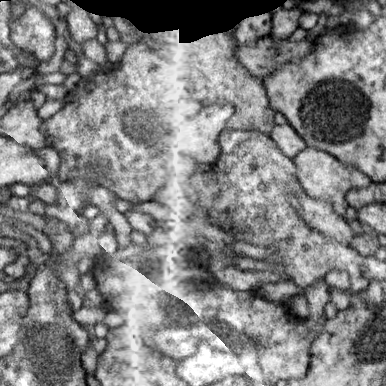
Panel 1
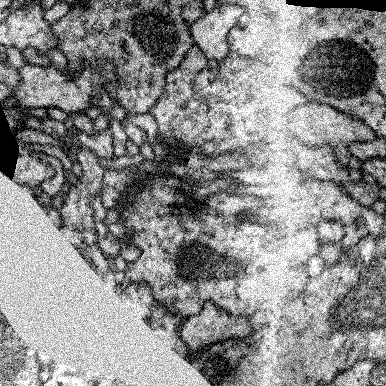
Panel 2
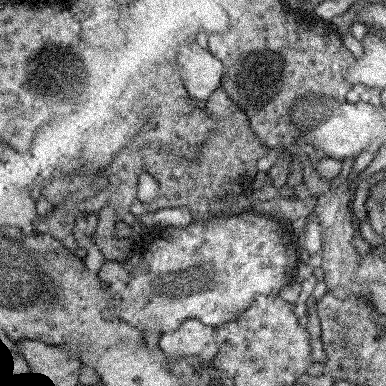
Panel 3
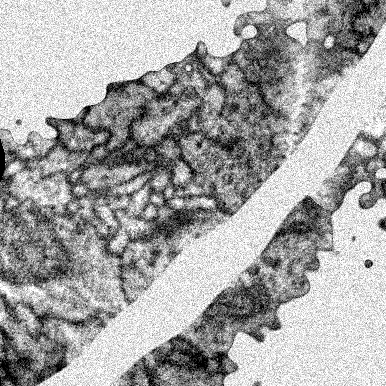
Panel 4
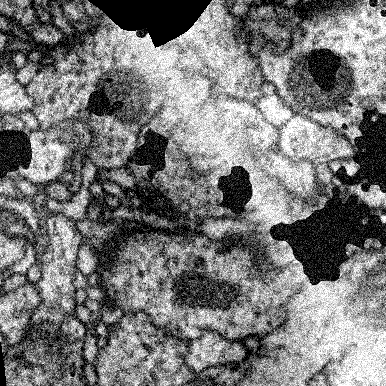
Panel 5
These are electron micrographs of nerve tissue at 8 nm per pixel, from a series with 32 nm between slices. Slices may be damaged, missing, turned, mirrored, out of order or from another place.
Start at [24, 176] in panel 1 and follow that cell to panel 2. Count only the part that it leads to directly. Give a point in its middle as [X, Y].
[47, 86]

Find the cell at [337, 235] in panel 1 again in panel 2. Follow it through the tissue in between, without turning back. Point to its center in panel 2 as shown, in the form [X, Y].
[317, 161]

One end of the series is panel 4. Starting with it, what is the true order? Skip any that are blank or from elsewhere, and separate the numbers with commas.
4, 3, 5, 2, 1

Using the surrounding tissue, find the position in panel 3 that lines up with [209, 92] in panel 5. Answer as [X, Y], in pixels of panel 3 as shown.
[178, 59]

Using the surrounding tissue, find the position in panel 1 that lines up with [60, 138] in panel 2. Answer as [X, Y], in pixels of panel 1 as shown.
[22, 216]

